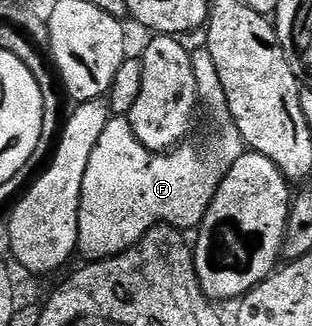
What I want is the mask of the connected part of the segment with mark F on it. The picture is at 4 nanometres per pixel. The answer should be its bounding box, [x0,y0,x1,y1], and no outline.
[78,117,246,261]

